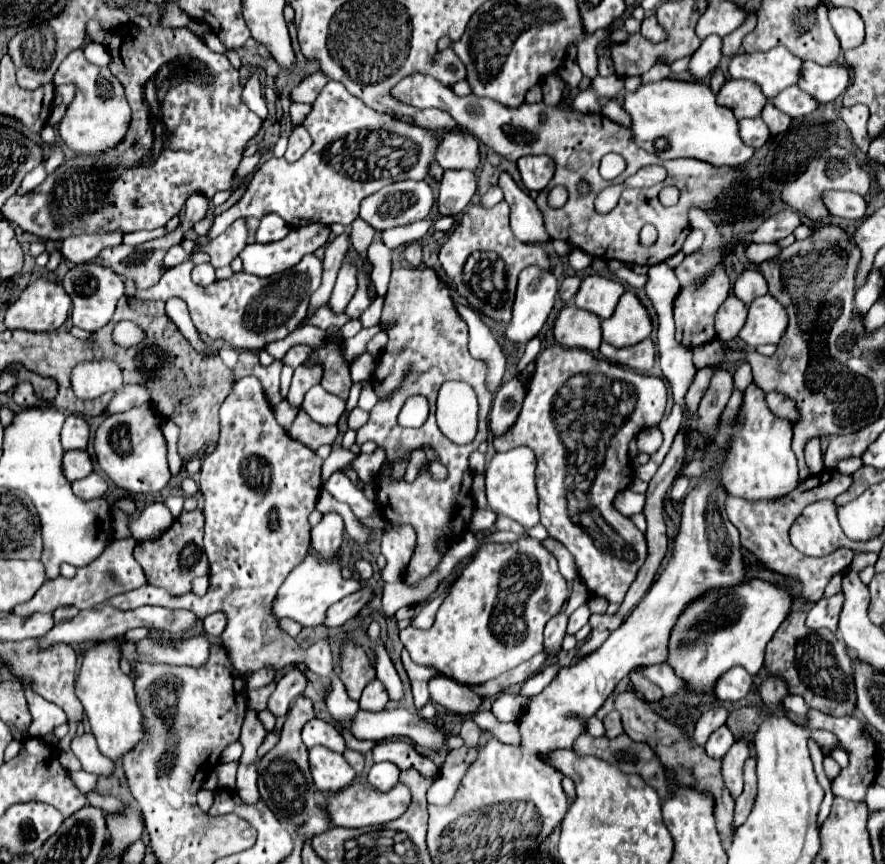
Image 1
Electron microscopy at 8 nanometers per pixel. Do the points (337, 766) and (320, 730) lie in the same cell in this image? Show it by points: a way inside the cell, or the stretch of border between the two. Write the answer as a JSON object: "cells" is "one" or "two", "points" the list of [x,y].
{"cells":"two","points":[[308,749],[321,745],[329,748],[329,750],[332,750],[333,752],[343,754]]}

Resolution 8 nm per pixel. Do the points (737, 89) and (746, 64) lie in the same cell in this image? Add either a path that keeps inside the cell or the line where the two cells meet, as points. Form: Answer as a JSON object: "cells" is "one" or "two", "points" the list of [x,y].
{"cells":"two","points":[[728,77],[730,79],[743,79],[746,81],[754,82],[761,89],[761,92],[769,100]]}

